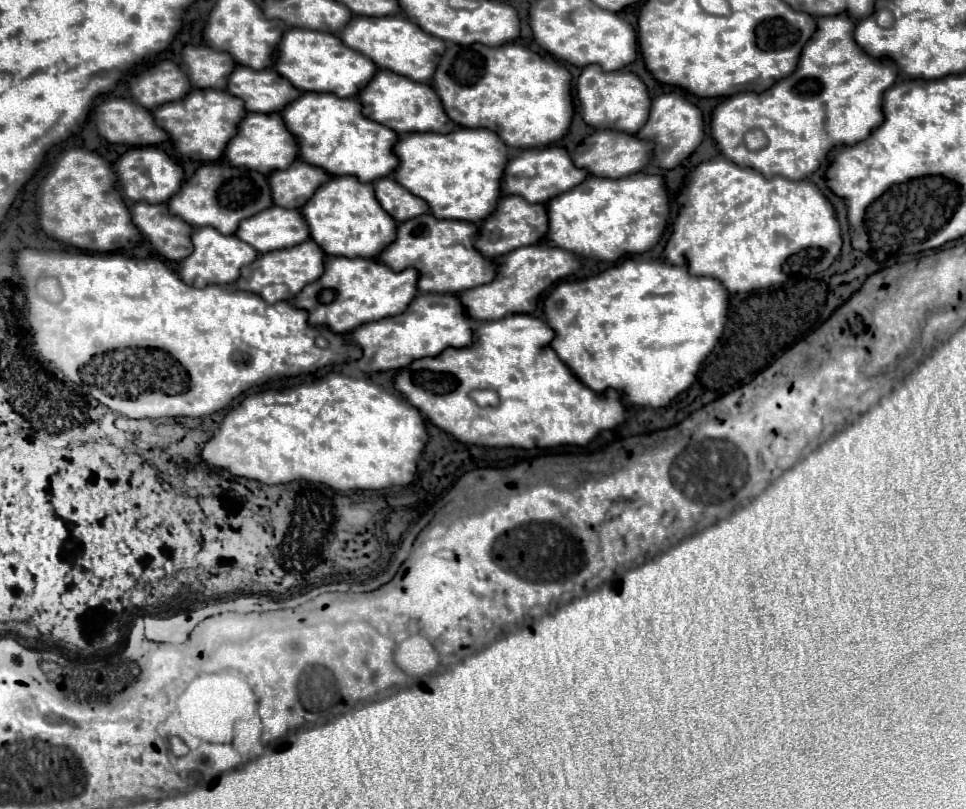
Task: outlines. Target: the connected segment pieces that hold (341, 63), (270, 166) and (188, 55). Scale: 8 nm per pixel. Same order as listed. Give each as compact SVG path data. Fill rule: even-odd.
M304 28L286 30L282 46L278 46L278 62L274 62L274 68L302 92L330 92L340 98L356 96L376 72L376 64L370 58L344 46L338 36Z
M246 114L238 134L226 146L226 160L232 166L242 166L246 170L258 170L260 174L272 174L276 170L286 170L296 160L298 148L292 134L286 130L280 114Z
M186 46L182 50L182 64L194 88L222 90L228 82L236 62L230 54L218 52L210 46Z

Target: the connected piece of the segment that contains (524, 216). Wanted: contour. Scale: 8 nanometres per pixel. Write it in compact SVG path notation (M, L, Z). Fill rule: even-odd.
M504 196L500 198L494 214L490 214L474 234L474 248L486 258L500 258L516 248L532 246L540 242L548 228L546 208L540 204L528 204L522 196Z

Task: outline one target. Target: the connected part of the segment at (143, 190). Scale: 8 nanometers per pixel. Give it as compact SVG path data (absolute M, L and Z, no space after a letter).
M154 146L128 150L114 164L114 172L118 178L118 190L126 200L132 200L132 202L146 200L150 204L168 202L180 190L180 184L184 178L184 170L180 168L180 164L172 160L162 148L154 148Z

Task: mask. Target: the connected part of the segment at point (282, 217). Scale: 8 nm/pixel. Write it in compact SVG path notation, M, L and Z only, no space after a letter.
M270 206L270 210L262 210L262 214L246 218L236 236L242 242L248 242L258 254L264 254L306 242L310 234L308 224L298 210Z

